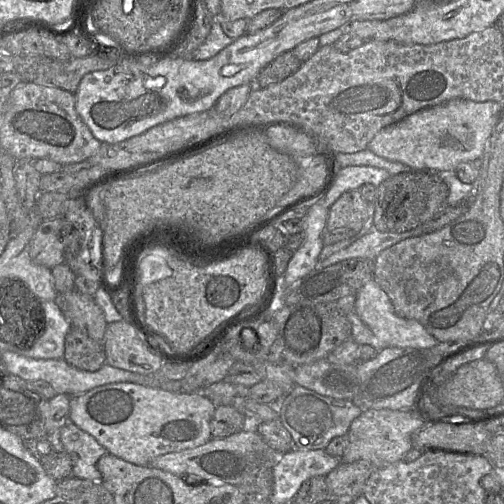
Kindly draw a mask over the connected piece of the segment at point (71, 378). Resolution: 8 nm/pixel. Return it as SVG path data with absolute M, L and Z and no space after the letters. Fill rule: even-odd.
M13 351L2 352L7 372L25 381L42 380L49 383L57 394L67 394L71 397L81 395L93 388L112 383L136 383L142 385L149 375L142 375L115 368L107 363L94 372L80 370L65 361L65 359L34 359L25 357Z

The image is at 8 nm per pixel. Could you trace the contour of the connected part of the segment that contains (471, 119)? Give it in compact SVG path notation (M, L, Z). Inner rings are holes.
M452 99L386 126L373 137L367 148L380 157L406 164L414 170L454 171L460 163L483 156L502 109L495 101Z

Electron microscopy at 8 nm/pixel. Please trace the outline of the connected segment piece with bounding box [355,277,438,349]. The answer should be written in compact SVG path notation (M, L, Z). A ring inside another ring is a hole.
M373 277L357 292L355 310L360 319L382 343L382 347L431 349L438 343L437 339L420 322L396 314L390 298Z

